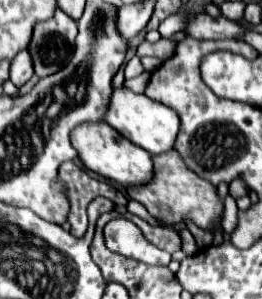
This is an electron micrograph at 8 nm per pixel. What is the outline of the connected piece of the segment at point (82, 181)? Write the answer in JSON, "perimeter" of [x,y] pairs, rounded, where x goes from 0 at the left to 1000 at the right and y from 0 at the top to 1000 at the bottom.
{"perimeter":[[[248,542],[225,569],[240,609],[256,615],[263,669],[271,669],[271,709],[263,709],[263,749],[279,789],[317,789],[332,769],[332,682],[370,662],[401,656],[447,689],[485,682],[485,656],[431,615],[385,609],[347,595],[317,562],[302,562],[286,542]]]}

